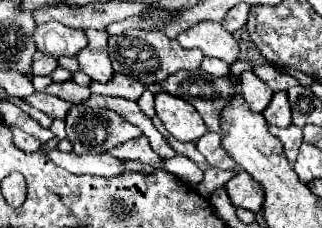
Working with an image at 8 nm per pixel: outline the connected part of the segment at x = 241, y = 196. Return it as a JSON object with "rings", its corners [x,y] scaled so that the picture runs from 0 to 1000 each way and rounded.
{"rings":[[[758,746],[720,772],[696,825],[720,904],[764,912],[776,930],[801,930],[814,912],[814,816],[795,789],[783,789],[783,772]]]}

